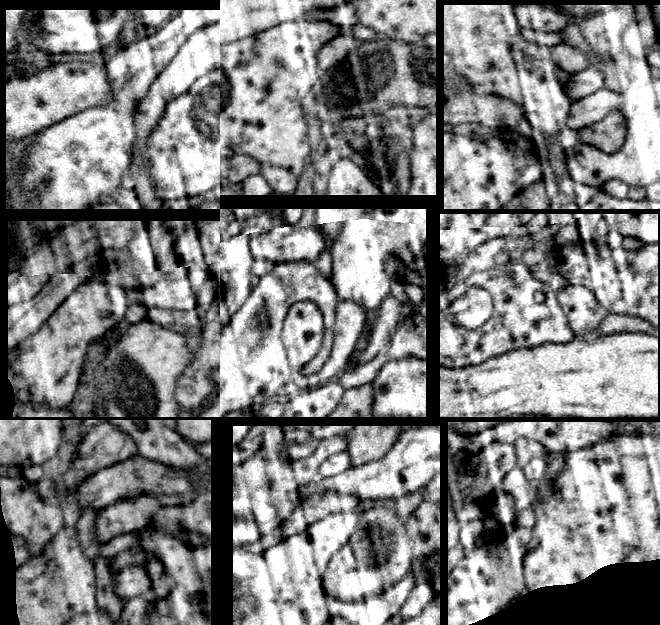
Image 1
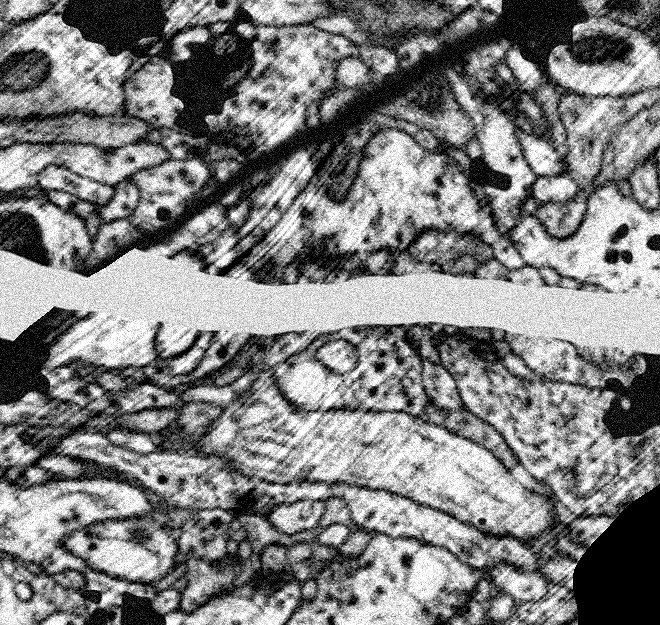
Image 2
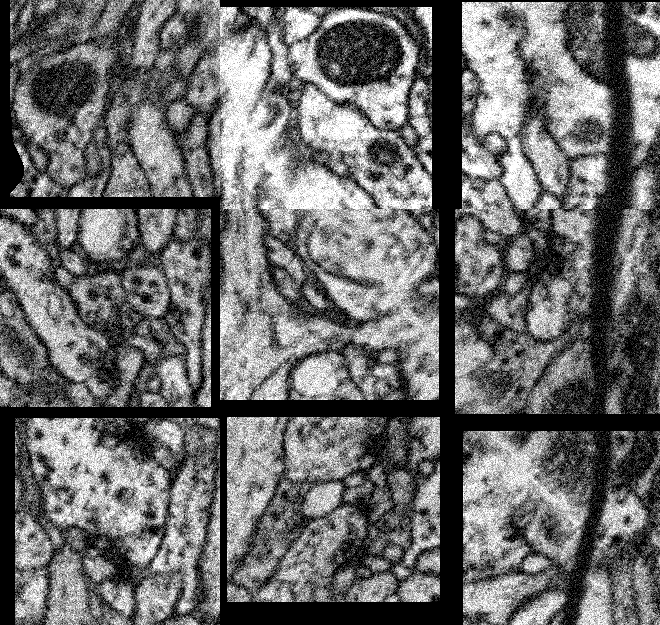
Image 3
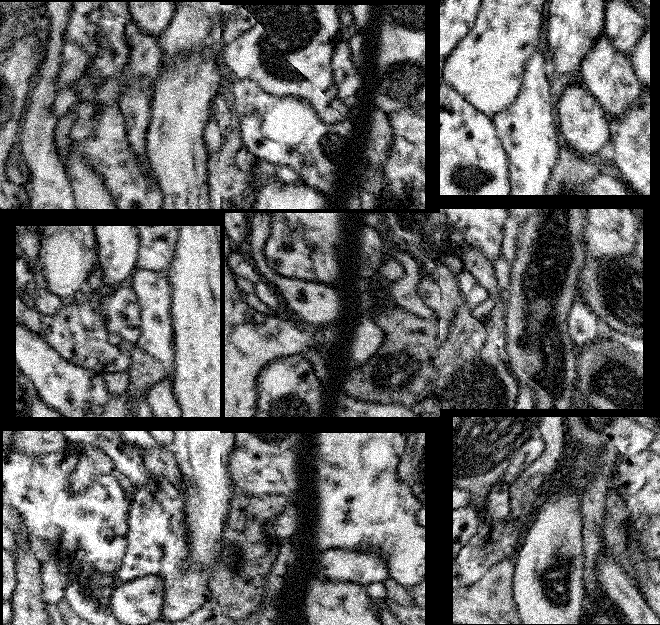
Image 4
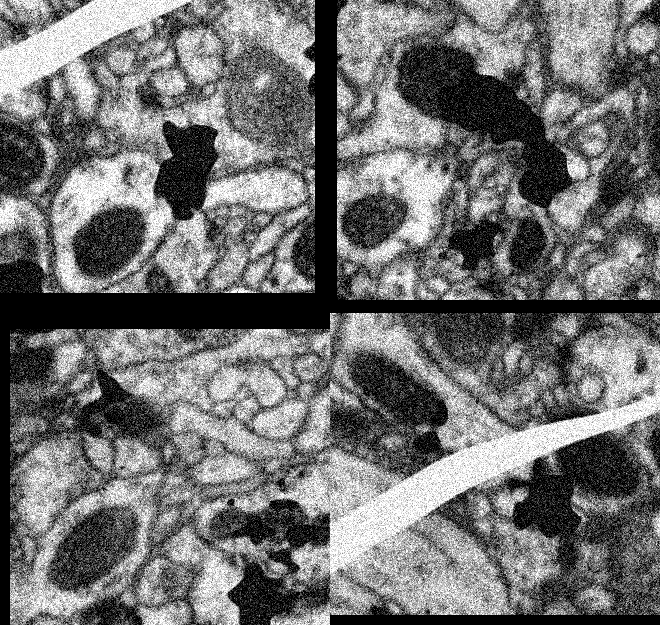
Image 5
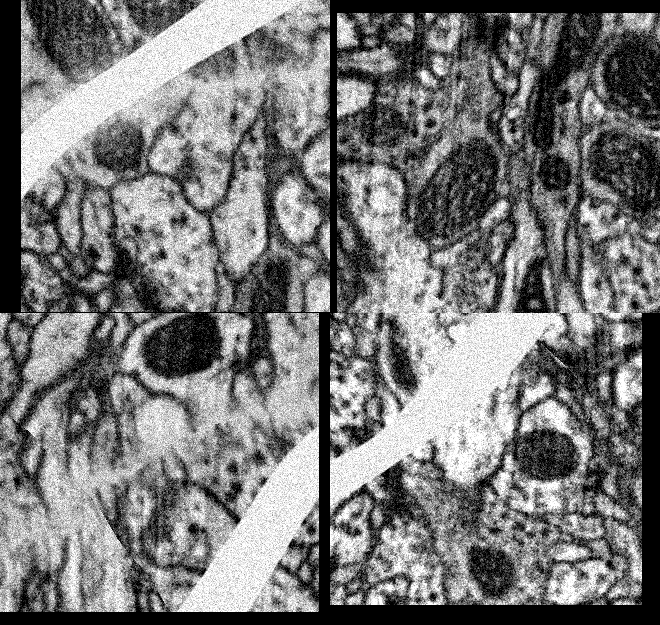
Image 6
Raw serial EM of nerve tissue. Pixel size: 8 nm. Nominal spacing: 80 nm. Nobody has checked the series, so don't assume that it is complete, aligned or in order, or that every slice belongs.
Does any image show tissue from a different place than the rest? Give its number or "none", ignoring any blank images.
5

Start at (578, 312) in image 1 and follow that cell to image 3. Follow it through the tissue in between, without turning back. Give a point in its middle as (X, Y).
(325, 498)

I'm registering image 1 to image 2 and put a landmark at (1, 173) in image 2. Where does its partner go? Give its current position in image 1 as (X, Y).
(88, 309)

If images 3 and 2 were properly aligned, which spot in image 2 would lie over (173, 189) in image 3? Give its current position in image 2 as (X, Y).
(98, 499)

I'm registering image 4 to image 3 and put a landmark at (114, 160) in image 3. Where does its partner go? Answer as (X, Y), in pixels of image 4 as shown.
(33, 176)

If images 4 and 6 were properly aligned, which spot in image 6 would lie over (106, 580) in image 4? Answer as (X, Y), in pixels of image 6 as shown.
(352, 590)

